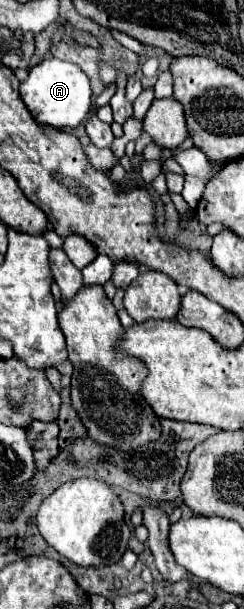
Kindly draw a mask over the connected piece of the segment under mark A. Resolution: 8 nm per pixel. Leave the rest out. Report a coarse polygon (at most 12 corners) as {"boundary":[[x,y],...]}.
{"boundary":[[59,58],[21,82],[37,122],[79,126],[91,110],[89,76]]}

